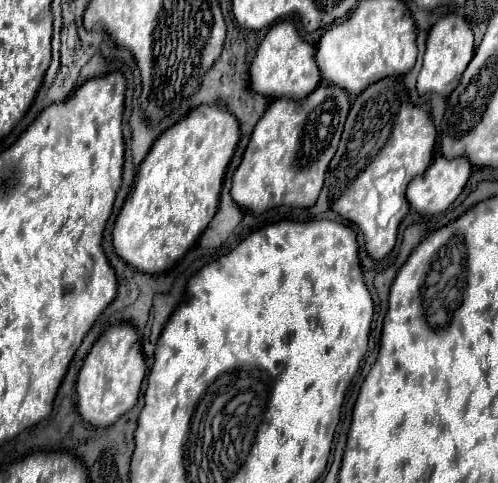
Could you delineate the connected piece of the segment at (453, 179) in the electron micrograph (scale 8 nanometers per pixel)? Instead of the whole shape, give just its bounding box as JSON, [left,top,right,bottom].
[407,156,471,214]

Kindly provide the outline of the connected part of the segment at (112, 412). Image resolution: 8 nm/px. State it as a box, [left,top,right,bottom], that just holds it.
[77,324,147,428]

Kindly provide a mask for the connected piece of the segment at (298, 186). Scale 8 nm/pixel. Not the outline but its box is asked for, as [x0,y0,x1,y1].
[233,84,349,214]

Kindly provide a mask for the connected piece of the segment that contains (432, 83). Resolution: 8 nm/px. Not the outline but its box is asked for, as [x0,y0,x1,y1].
[417,14,475,96]

